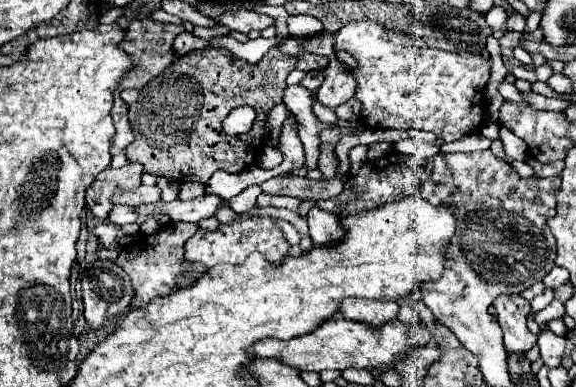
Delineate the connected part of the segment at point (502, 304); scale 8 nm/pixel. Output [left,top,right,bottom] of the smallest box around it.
[493,295,537,355]

